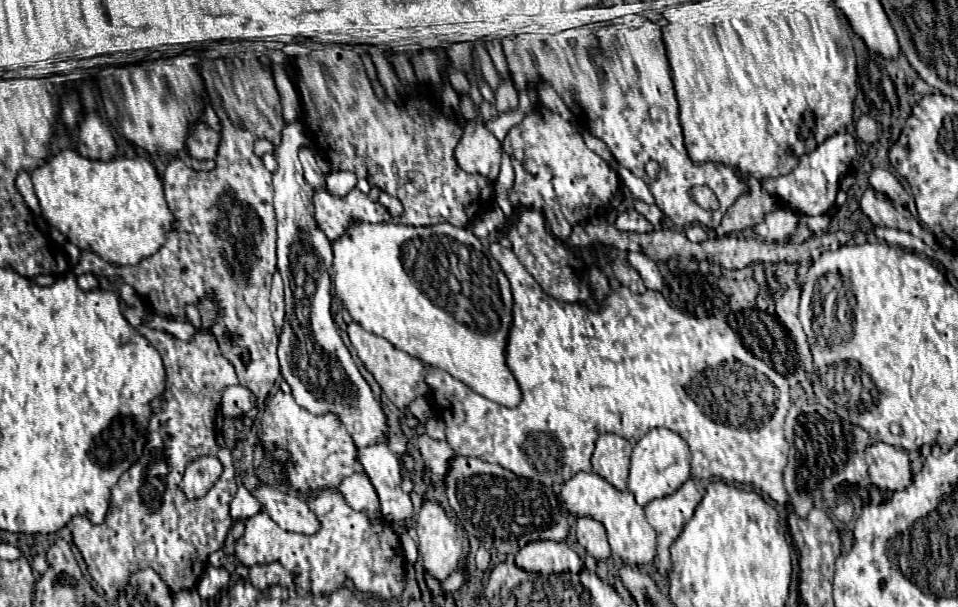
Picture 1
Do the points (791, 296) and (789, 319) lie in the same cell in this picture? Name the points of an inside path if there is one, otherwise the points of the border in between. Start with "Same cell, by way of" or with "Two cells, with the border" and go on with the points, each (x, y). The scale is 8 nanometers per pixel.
Same cell, by way of (788, 308)

